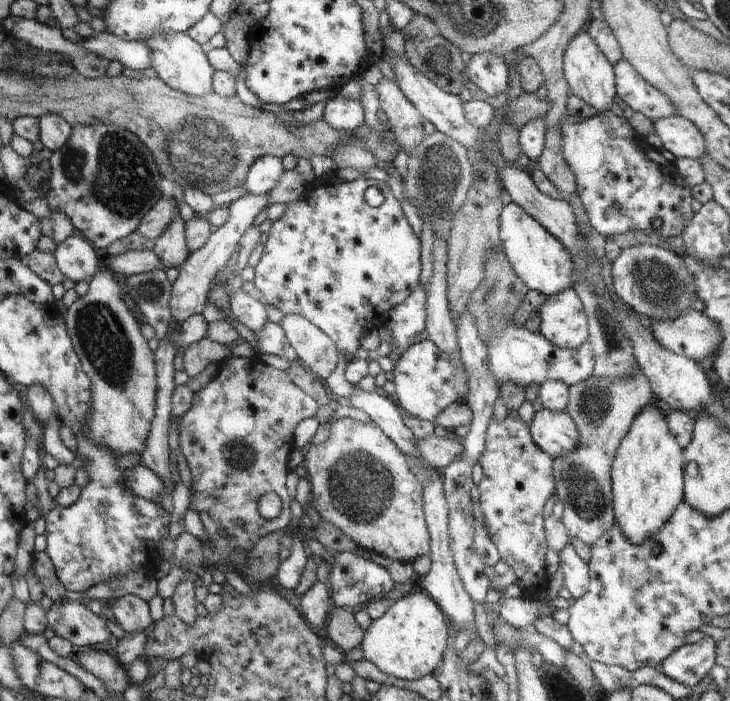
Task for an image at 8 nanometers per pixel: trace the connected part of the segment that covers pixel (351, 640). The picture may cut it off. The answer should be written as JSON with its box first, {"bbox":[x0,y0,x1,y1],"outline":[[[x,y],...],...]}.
{"bbox":[324,607,365,654],"outline":[[[333,607],[324,628],[324,634],[338,646],[339,651],[345,654],[353,648],[360,647],[364,633],[365,630],[360,628],[353,611],[344,607]]]}

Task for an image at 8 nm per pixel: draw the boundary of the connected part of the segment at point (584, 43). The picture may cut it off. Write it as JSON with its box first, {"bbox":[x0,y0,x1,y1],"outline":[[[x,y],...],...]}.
{"bbox":[563,28,617,113],"outline":[[[585,28],[578,31],[578,34],[573,36],[565,46],[563,73],[572,94],[591,104],[598,110],[598,113],[611,112],[610,107],[614,103],[617,94],[613,66],[608,62],[604,53],[598,48],[598,45]]]}

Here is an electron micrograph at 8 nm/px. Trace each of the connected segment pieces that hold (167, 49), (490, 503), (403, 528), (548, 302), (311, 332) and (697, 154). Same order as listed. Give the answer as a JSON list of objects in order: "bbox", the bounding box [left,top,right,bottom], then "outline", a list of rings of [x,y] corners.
[{"bbox":[142,31,215,97],"outline":[[[187,31],[157,33],[142,42],[151,50],[151,67],[168,86],[193,97],[203,97],[213,92],[212,79],[215,68],[207,59],[206,48],[190,38]]]},{"bbox":[478,409,556,600],"outline":[[[508,409],[504,420],[490,419],[485,436],[485,447],[479,458],[483,478],[478,485],[480,501],[478,506],[484,513],[484,525],[492,542],[495,542],[499,557],[514,569],[518,585],[525,596],[542,600],[547,594],[549,577],[544,568],[544,558],[548,550],[544,521],[544,506],[550,496],[556,495],[553,477],[553,458],[546,454],[530,436],[529,428],[520,419],[518,411]]]},{"bbox":[304,417,431,563],"outline":[[[332,417],[326,425],[330,435],[323,443],[304,450],[304,466],[311,484],[311,498],[321,520],[331,522],[349,539],[380,556],[413,563],[418,556],[431,554],[430,535],[423,511],[423,486],[410,470],[405,454],[374,422],[363,423],[348,417]]]},{"bbox":[538,286,589,349],"outline":[[[574,286],[561,290],[545,300],[538,309],[540,315],[539,333],[561,349],[575,349],[587,341],[589,335],[588,317],[584,305]]]},{"bbox":[279,315,339,382],"outline":[[[284,315],[279,325],[284,329],[288,342],[297,352],[298,360],[315,373],[319,380],[325,382],[335,370],[339,358],[339,350],[332,339],[307,318],[298,315]]]},{"bbox":[653,115,707,160],"outline":[[[672,115],[654,121],[653,125],[663,148],[672,152],[676,158],[699,160],[707,156],[702,133],[687,118]]]}]

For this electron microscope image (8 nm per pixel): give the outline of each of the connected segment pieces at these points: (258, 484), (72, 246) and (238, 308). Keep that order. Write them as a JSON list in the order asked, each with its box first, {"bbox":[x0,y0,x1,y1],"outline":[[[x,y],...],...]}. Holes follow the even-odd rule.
[{"bbox":[179,356,319,568],"outline":[[[232,356],[226,359],[219,366],[216,376],[193,394],[191,409],[182,416],[179,445],[191,474],[190,500],[196,504],[206,532],[206,541],[199,538],[204,555],[202,565],[223,564],[234,568],[232,554],[238,548],[248,554],[263,536],[292,528],[292,499],[286,489],[286,476],[290,471],[289,454],[295,445],[293,432],[304,419],[314,419],[318,408],[319,404],[300,390],[284,371],[254,357]],[[268,492],[276,492],[282,502],[281,512],[275,519],[265,519],[258,513],[258,500]]]},{"bbox":[53,234,99,283],"outline":[[[80,234],[63,240],[54,249],[53,255],[65,278],[75,283],[92,278],[99,270],[94,247]]]},{"bbox":[229,291,267,334],"outline":[[[238,291],[229,300],[229,309],[233,317],[247,326],[254,334],[264,328],[267,316],[264,302],[250,295],[250,292]]]}]

